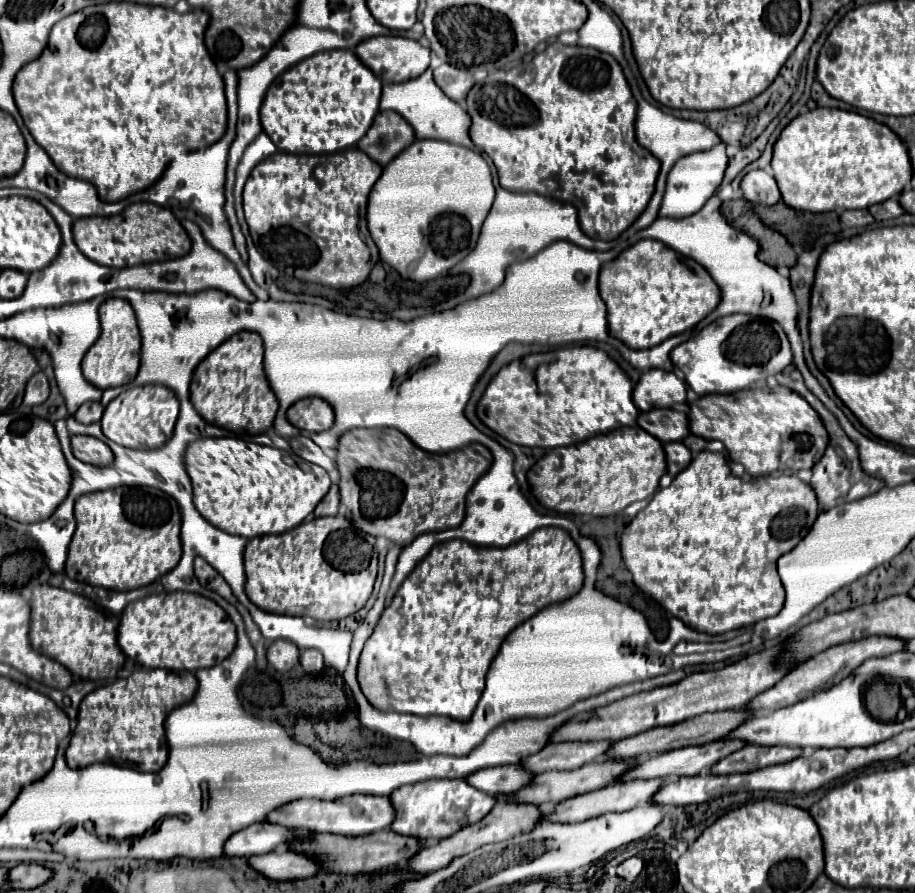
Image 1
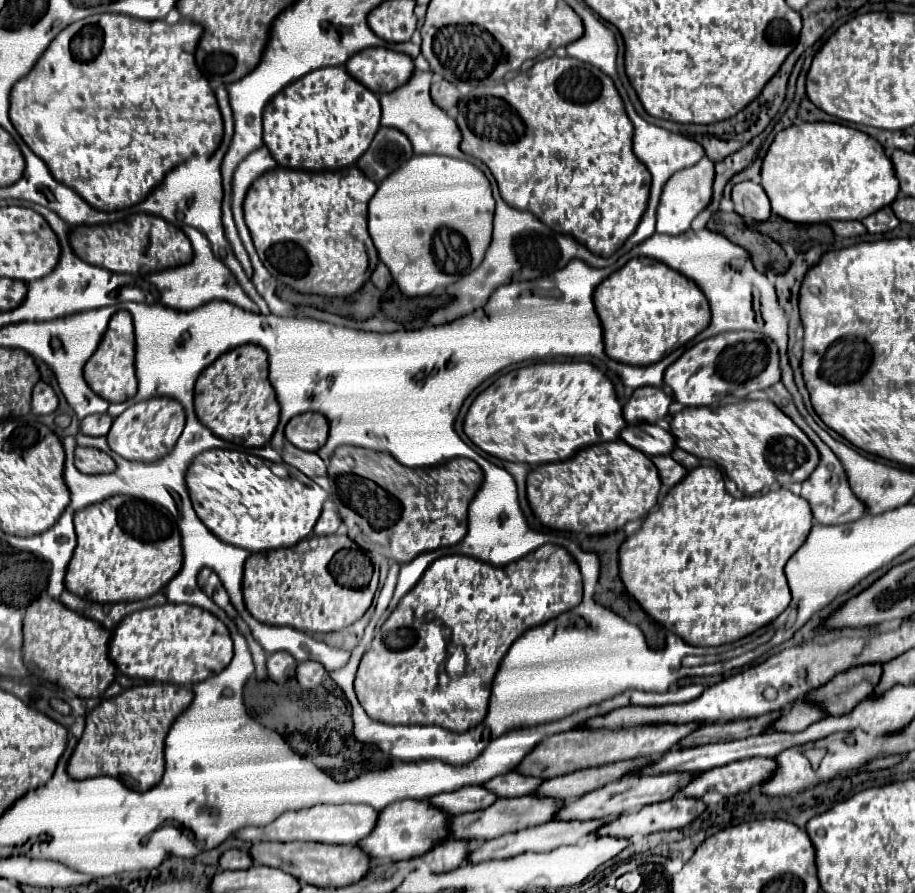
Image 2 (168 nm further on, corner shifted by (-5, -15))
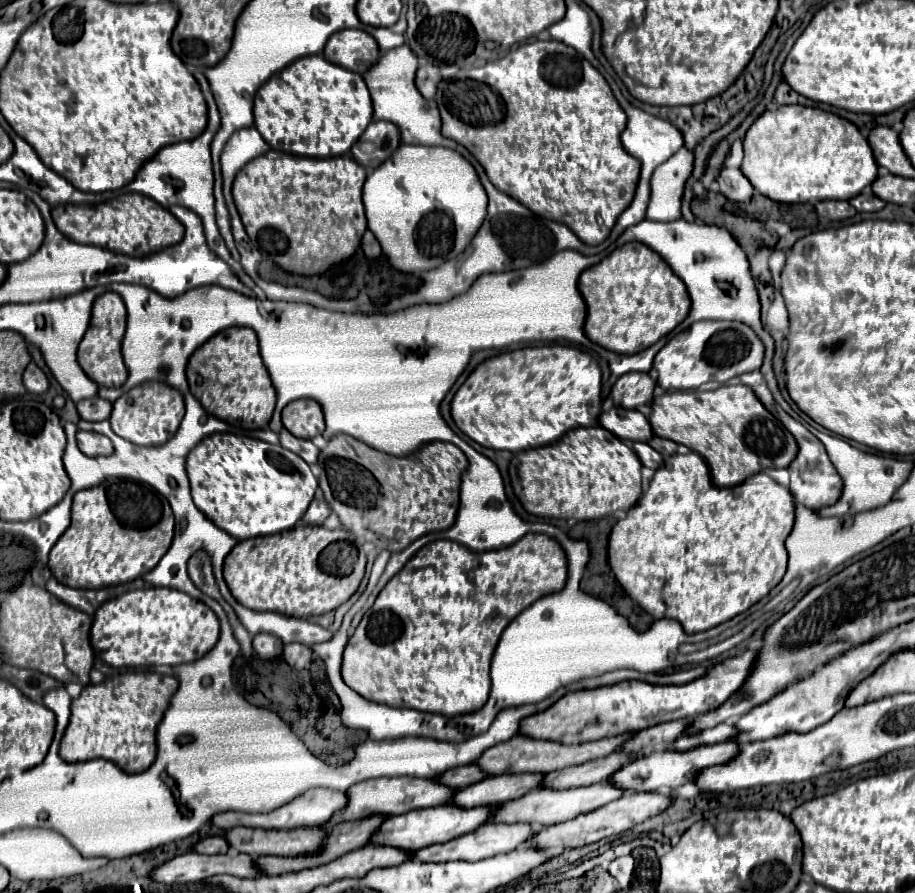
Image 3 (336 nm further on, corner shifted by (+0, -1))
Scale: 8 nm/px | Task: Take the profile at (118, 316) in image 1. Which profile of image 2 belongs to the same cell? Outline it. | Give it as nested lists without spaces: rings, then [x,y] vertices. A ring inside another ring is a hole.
[[[117,311],[109,327],[99,343],[97,351],[85,365],[85,381],[89,387],[109,403],[127,401],[137,393],[137,377],[135,377],[135,333],[133,333],[133,319],[127,311]]]

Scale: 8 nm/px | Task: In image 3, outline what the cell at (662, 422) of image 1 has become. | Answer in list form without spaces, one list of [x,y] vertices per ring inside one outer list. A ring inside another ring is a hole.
[[[612,407],[610,411],[600,415],[598,423],[600,427],[608,429],[610,433],[624,441],[648,441],[652,437],[652,427],[648,419],[634,409]]]

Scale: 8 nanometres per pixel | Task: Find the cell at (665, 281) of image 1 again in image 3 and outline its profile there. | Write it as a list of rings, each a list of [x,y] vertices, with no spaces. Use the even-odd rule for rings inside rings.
[[[638,241],[622,245],[598,265],[588,267],[580,275],[578,289],[586,303],[586,337],[608,351],[624,355],[648,349],[682,323],[690,311],[686,285],[668,269],[658,253]]]

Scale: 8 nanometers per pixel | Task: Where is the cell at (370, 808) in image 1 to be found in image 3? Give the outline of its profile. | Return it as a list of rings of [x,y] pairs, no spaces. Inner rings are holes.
[[[308,789],[308,793],[302,793],[300,797],[296,797],[294,801],[282,805],[280,809],[274,809],[270,813],[240,813],[240,811],[226,811],[226,813],[218,813],[212,817],[212,825],[220,827],[220,829],[232,829],[238,825],[246,825],[246,827],[262,827],[262,829],[294,829],[294,827],[314,827],[314,825],[322,825],[326,823],[338,809],[342,809],[348,803],[346,793],[340,791],[332,791],[332,789]]]

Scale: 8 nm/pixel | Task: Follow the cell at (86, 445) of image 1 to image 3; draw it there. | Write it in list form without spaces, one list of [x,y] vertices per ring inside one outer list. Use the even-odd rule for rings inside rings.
[[[78,431],[76,435],[78,447],[84,455],[110,455],[114,451],[112,441],[106,435],[92,433],[92,431]]]

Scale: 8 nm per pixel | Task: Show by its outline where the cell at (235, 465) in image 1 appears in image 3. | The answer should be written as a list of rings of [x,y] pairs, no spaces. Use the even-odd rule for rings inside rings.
[[[238,433],[204,437],[188,455],[186,471],[196,507],[222,531],[236,539],[292,529],[306,513],[318,487],[308,463],[284,449]]]

